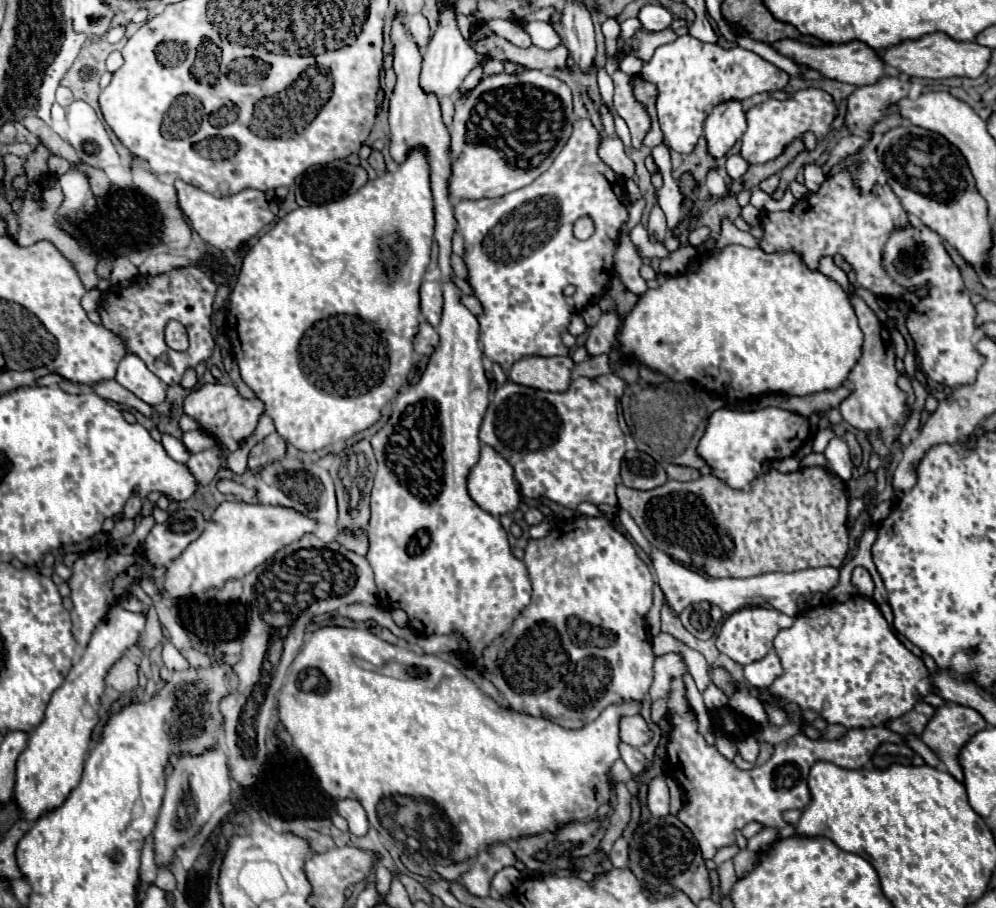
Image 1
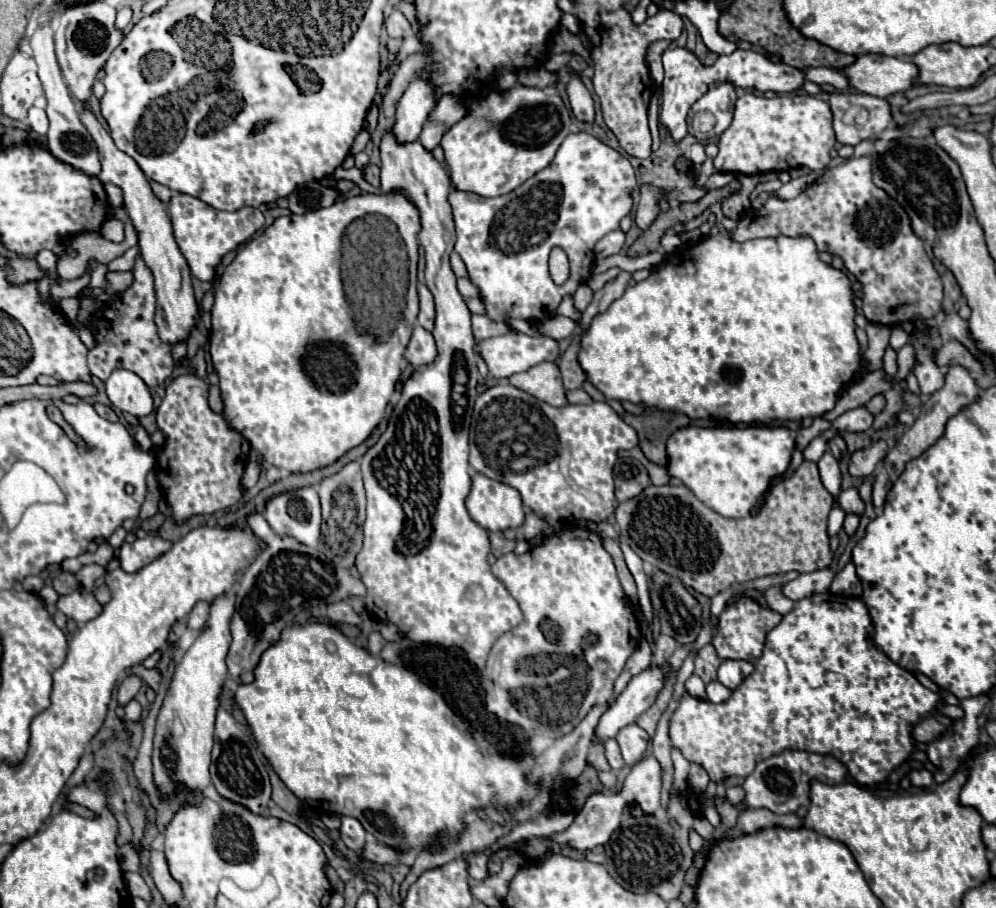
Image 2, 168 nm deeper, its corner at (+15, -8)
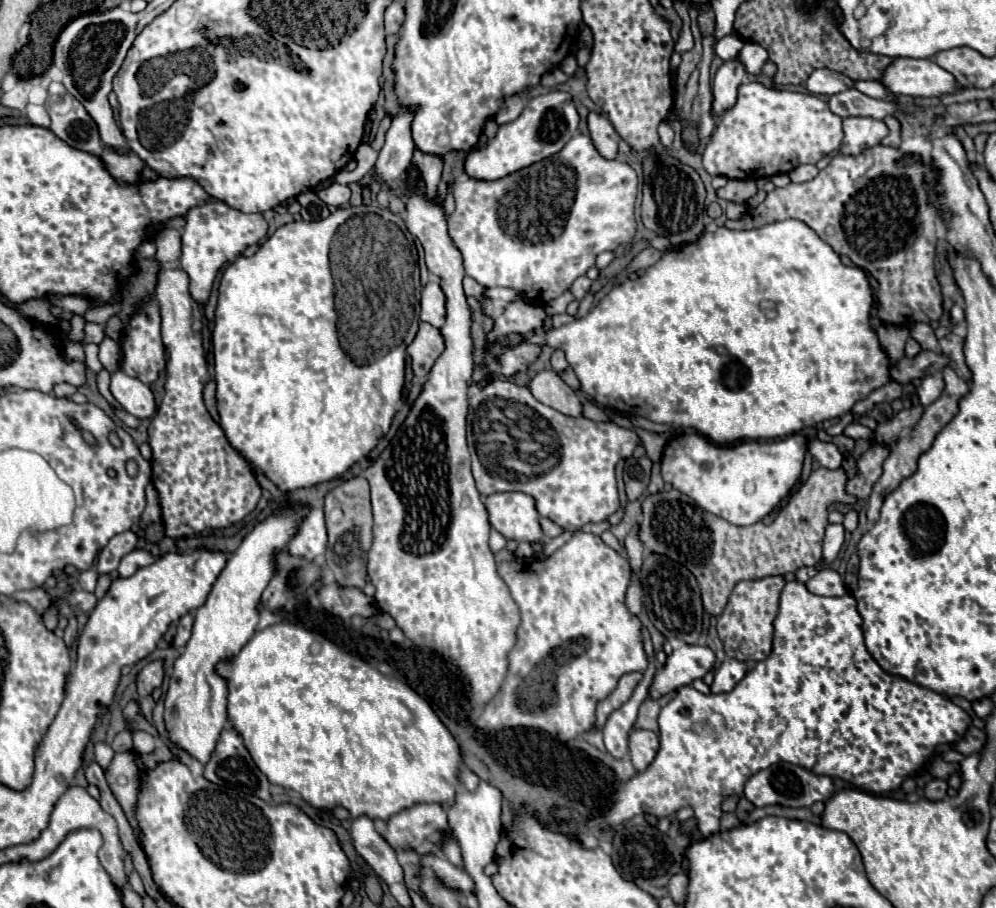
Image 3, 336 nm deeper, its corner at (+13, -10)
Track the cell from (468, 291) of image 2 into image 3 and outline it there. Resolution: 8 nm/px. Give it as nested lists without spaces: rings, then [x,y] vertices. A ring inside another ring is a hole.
[[[489,288],[485,290],[485,296],[493,302],[513,302],[519,298],[519,294],[513,288]]]

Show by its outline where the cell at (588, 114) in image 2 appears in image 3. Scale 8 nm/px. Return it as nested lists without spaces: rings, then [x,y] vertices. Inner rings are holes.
[[[589,112],[587,116],[587,126],[589,126],[589,134],[591,140],[595,144],[595,148],[601,152],[601,156],[605,158],[615,158],[617,156],[617,142],[619,142],[619,134],[615,132],[615,128],[611,126],[611,122],[597,114],[597,112]]]

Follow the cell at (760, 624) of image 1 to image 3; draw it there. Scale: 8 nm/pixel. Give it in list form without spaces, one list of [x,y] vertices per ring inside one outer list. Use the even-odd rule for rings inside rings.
[[[769,576],[763,580],[751,580],[751,582],[739,582],[729,602],[723,610],[723,614],[717,620],[717,632],[723,640],[725,654],[743,662],[761,662],[771,654],[771,638],[773,638],[773,620],[779,610],[779,594],[785,586],[785,580],[781,576]]]

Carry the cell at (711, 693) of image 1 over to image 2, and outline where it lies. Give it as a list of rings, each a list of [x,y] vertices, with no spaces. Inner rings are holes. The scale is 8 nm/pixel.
[[[693,674],[693,676],[685,682],[685,688],[687,688],[689,694],[693,694],[695,698],[705,698],[705,684],[703,684],[703,680],[701,680],[697,674]]]

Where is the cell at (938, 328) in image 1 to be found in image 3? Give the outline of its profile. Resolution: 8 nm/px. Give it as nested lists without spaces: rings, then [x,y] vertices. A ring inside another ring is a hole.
[[[925,376],[921,380],[921,386],[917,390],[917,396],[919,396],[919,402],[923,406],[929,406],[933,400],[937,400],[943,392],[945,384],[943,384],[943,378],[937,378],[937,376]]]

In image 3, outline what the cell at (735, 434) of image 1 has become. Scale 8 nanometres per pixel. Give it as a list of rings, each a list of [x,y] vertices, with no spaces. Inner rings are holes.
[[[681,434],[667,442],[661,474],[679,492],[691,496],[707,512],[735,526],[749,526],[771,514],[801,476],[807,438],[791,434],[779,440],[743,440],[717,446],[703,434]]]

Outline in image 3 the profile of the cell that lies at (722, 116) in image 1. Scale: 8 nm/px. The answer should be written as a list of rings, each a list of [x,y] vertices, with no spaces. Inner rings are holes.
[[[729,60],[725,62],[713,80],[713,102],[711,102],[711,116],[719,118],[731,104],[737,100],[737,90],[739,84],[743,84],[747,78],[747,72],[739,60]]]

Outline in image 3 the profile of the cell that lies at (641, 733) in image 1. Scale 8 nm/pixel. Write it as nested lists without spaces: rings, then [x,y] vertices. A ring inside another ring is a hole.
[[[631,730],[629,734],[629,754],[631,762],[637,772],[643,772],[651,760],[655,758],[659,748],[659,740],[653,732],[649,730]]]

